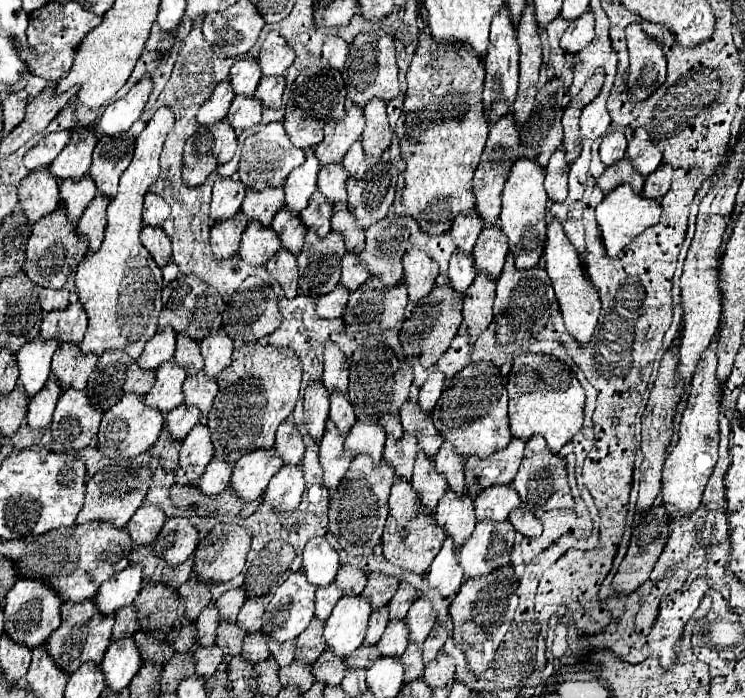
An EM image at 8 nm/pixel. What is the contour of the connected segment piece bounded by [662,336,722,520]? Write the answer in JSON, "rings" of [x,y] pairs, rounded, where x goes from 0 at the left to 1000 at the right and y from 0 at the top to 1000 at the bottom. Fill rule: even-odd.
{"rings":[[[961,481],[956,484],[950,501],[945,501],[934,536],[926,550],[926,567],[921,576],[921,587],[913,605],[913,633],[897,650],[891,665],[889,682],[889,719],[897,739],[905,745],[910,734],[926,736],[942,716],[942,705],[948,691],[961,668],[964,659],[964,593],[966,593],[966,573],[969,573],[969,553],[961,547]]]}

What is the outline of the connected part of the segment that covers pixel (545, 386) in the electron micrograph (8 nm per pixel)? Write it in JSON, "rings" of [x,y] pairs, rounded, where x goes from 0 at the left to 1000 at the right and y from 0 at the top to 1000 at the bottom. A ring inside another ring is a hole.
{"rings":[[[698,507],[690,513],[682,539],[682,593],[687,625],[709,630],[717,622],[728,622],[736,633],[736,642],[749,648],[781,613],[787,564],[765,524],[738,510],[741,507]]]}

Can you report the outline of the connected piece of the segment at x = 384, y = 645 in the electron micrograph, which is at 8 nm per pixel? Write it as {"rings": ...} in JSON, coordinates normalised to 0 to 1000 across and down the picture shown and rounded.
{"rings":[[[540,885],[537,891],[523,891],[515,911],[510,914],[510,920],[505,923],[507,931],[513,934],[513,940],[529,940],[537,943],[548,926],[548,897],[545,888]]]}

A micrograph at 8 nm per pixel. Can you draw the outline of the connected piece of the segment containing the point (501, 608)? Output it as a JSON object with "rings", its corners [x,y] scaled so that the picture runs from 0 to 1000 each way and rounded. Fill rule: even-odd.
{"rings":[[[682,808],[682,811],[671,811],[671,817],[663,817],[660,822],[626,831],[604,865],[604,885],[609,891],[609,920],[626,937],[639,968],[655,960],[668,923],[682,905],[682,897],[695,868],[693,845],[695,845],[695,831],[690,825],[687,811]]]}

